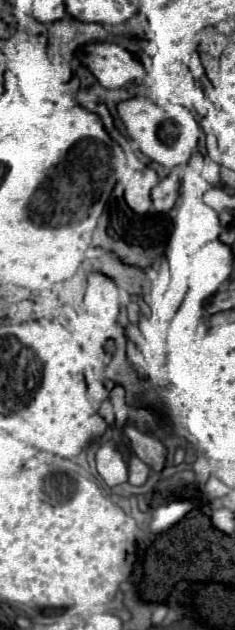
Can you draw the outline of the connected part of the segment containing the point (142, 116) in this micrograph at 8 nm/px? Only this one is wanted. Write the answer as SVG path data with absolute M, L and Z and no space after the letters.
M131 97L121 103L117 103L119 119L125 125L125 131L131 141L139 145L139 151L149 157L151 161L165 165L165 167L177 167L187 163L191 151L197 147L199 139L199 125L193 119L191 111L181 105L165 105L159 107L147 97Z

